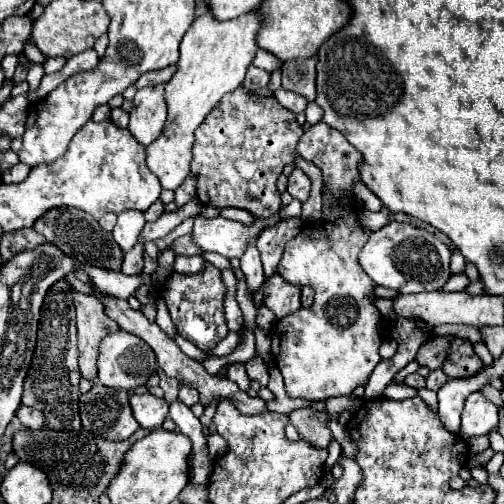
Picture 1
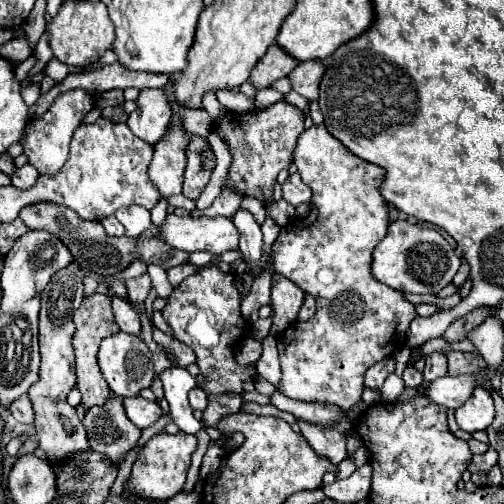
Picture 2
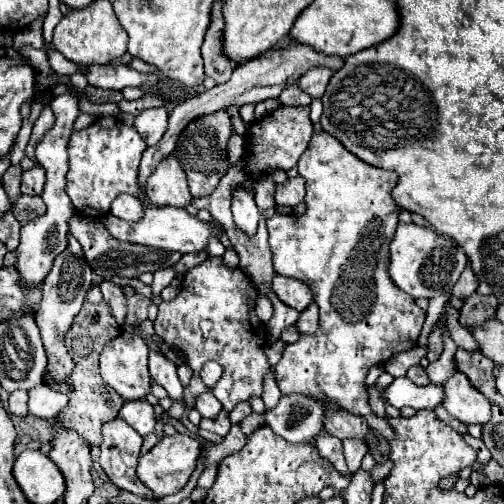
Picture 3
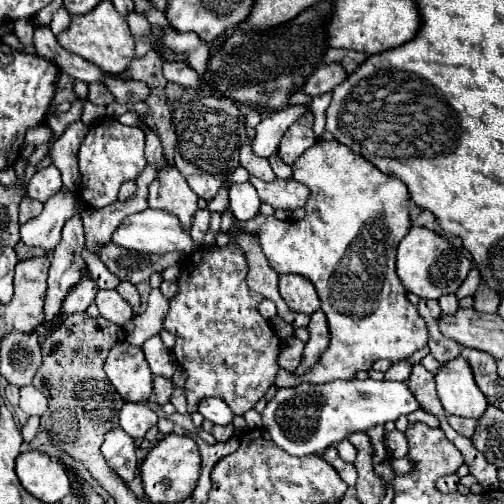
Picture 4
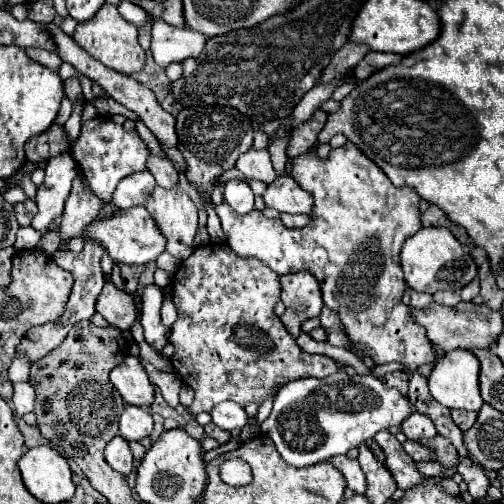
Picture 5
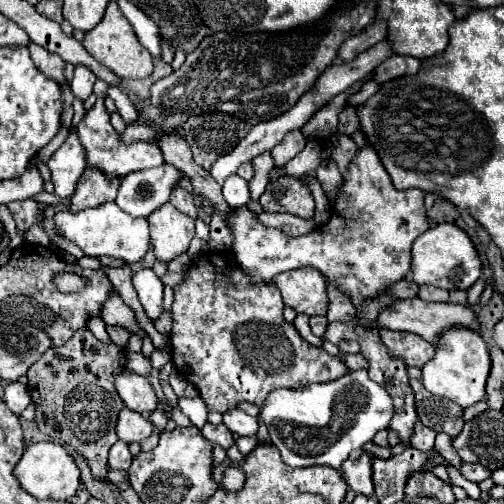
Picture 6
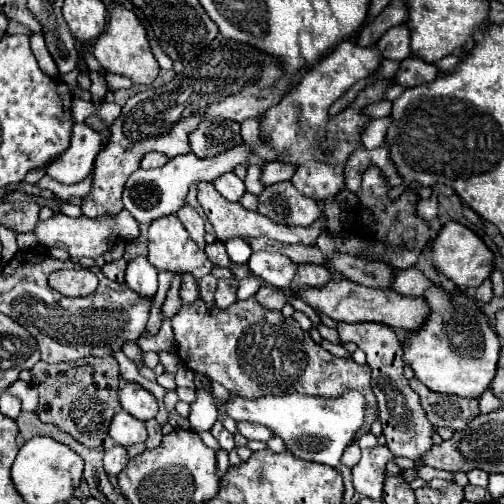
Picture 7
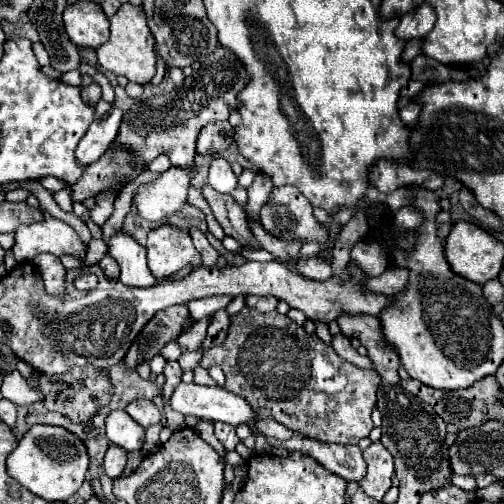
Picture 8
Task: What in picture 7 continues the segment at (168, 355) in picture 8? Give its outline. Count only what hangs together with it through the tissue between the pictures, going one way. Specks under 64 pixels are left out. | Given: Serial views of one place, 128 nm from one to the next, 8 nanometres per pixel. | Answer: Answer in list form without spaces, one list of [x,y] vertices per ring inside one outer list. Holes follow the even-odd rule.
[[[164,318],[162,326],[160,326],[160,332],[156,336],[140,336],[136,340],[136,344],[142,348],[142,350],[154,350],[154,352],[172,352],[176,348],[176,342],[174,342],[174,334],[172,334],[172,328],[170,328],[170,320]]]

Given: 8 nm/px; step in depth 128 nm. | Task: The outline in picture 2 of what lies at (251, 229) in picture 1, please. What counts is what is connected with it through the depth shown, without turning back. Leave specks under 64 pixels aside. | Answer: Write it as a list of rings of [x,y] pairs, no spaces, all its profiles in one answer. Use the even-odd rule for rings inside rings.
[[[168,214],[160,230],[158,238],[184,252],[206,250],[210,254],[222,254],[238,248],[238,230],[232,218],[224,216],[208,218]]]

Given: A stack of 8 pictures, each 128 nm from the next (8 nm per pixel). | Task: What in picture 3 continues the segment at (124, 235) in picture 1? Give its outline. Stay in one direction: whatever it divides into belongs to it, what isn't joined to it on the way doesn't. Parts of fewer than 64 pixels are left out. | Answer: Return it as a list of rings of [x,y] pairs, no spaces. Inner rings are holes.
[[[124,194],[112,202],[112,214],[126,222],[138,222],[144,214],[144,204],[140,204],[134,196]]]

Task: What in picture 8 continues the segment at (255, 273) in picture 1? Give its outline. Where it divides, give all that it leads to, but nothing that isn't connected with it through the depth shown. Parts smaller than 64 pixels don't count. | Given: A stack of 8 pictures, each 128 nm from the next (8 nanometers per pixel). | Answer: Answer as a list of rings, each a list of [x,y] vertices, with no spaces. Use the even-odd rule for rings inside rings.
[[[214,158],[210,164],[208,184],[222,194],[232,194],[232,190],[238,186],[238,178],[224,158]]]

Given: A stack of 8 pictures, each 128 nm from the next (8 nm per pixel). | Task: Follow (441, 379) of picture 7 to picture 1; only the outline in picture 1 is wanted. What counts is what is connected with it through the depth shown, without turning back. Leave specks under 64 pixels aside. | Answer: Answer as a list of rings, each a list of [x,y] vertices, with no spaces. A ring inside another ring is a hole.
[[[472,392],[462,410],[462,436],[470,440],[472,436],[488,434],[498,424],[498,408],[484,398],[480,392]]]

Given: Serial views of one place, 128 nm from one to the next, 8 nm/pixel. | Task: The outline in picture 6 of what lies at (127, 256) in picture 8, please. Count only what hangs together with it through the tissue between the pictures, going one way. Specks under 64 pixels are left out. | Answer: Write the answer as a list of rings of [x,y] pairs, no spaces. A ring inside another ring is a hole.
[[[140,270],[132,278],[146,316],[156,322],[162,314],[162,282],[152,270]]]

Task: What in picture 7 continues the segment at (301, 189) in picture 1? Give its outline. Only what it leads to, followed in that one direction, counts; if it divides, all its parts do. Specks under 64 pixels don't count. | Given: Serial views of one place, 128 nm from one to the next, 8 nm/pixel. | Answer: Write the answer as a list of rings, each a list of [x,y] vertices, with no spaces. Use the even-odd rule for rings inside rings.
[[[290,182],[266,186],[258,196],[258,202],[258,212],[278,224],[310,226],[322,216],[320,204],[308,196],[302,196]]]

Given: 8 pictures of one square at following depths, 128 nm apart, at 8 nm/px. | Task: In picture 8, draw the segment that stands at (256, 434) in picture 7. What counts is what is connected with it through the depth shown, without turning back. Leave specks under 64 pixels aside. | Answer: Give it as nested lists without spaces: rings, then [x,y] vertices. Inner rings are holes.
[[[258,420],[258,422],[254,424],[254,430],[256,430],[258,434],[266,436],[266,438],[280,440],[280,442],[292,438],[292,434],[294,434],[292,430],[288,430],[286,426],[282,426],[280,422],[274,422],[274,420]]]

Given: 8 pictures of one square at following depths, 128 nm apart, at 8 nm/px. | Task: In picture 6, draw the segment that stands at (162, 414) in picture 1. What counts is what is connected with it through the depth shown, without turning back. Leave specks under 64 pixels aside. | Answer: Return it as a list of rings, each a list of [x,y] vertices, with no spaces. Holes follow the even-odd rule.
[[[124,408],[118,416],[116,434],[118,434],[120,440],[124,440],[128,444],[140,442],[140,440],[144,440],[152,434],[152,422],[148,418],[144,418],[140,412]]]

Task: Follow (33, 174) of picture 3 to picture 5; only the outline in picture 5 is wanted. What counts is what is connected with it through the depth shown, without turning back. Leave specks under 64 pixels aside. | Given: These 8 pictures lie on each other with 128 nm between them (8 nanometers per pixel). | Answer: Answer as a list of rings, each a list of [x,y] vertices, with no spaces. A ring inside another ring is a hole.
[[[60,154],[48,160],[44,172],[46,172],[44,182],[38,186],[38,192],[36,192],[38,214],[34,216],[32,226],[40,228],[40,232],[46,234],[52,222],[64,210],[64,202],[70,194],[72,180],[78,174],[78,166],[70,154]]]

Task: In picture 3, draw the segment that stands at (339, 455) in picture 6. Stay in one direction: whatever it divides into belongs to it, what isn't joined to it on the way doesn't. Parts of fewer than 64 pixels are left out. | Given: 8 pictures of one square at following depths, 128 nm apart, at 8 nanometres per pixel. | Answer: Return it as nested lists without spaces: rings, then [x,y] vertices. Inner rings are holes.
[[[396,378],[392,386],[382,390],[382,396],[386,402],[390,402],[396,408],[412,406],[416,410],[428,408],[434,410],[440,406],[446,398],[444,384],[426,384],[426,386],[416,386],[408,378]],[[282,396],[278,406],[270,410],[268,426],[292,444],[312,442],[324,432],[322,416],[326,402],[310,400],[306,396]]]

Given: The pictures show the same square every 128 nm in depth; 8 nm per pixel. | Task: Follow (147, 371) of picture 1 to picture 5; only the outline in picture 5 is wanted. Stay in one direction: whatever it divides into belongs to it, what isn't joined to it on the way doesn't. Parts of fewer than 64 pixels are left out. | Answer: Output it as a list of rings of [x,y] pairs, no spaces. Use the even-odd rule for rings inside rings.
[[[126,356],[124,362],[110,372],[110,382],[126,404],[146,408],[154,402],[154,384],[148,380],[138,356]]]

